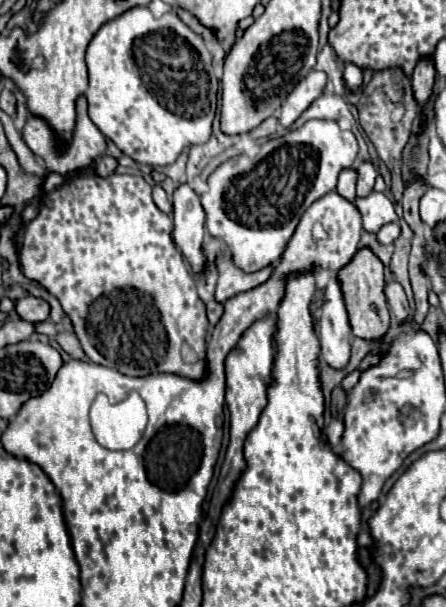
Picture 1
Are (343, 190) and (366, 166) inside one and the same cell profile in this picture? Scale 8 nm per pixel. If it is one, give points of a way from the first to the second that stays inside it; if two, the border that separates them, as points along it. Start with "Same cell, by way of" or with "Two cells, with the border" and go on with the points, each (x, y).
Two cells, with the border (354, 167), (356, 169), (356, 172), (358, 173), (356, 188), (357, 197)

